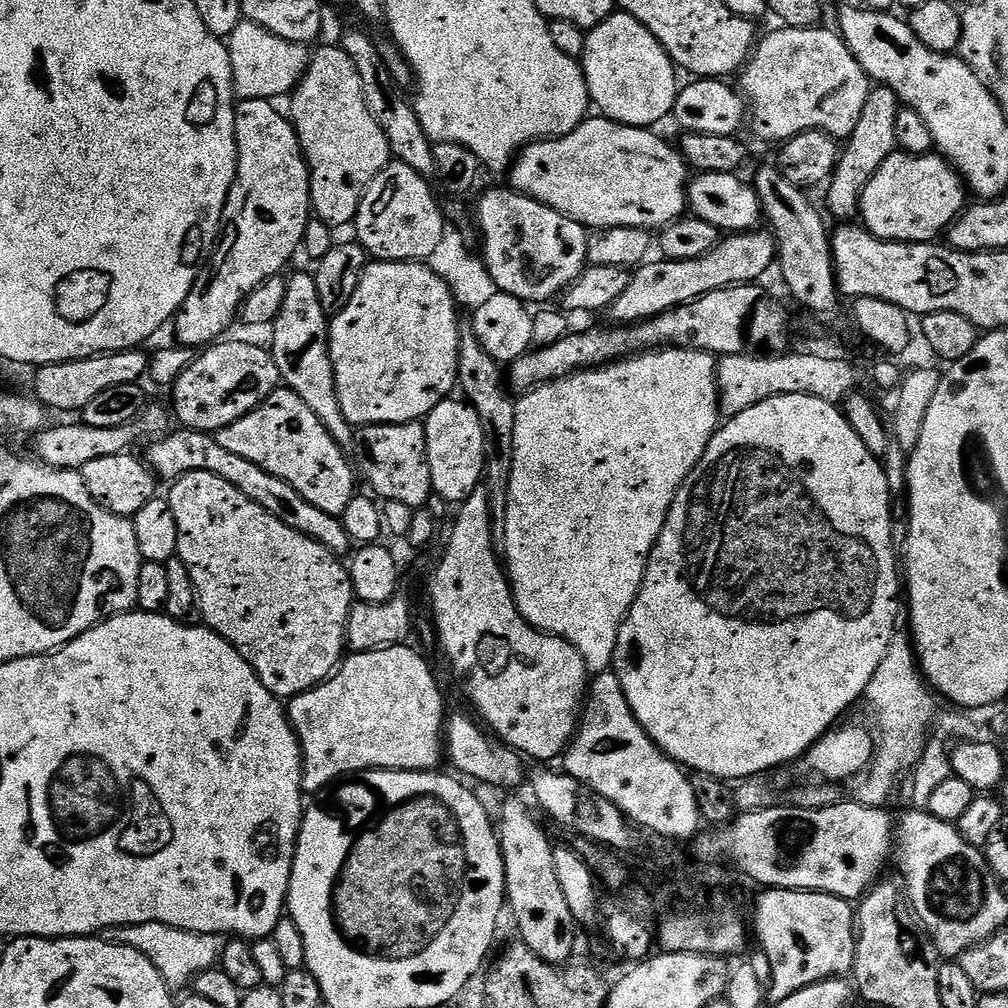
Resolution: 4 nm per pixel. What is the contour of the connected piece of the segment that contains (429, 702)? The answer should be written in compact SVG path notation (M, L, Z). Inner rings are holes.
M407 643L396 644L393 648L379 648L378 650L374 650L373 652L352 652L351 655L347 657L337 667L336 671L332 673L331 676L328 677L324 683L319 684L318 687L313 688L310 692L303 692L302 694L298 694L297 696L291 697L287 701L286 711L288 713L288 718L291 723L293 730L296 732L296 736L300 739L300 753L304 756L304 791L308 794L319 794L324 791L325 788L328 787L329 784L339 781L341 777L345 774L359 774L361 772L367 772L369 770L387 770L390 772L431 772L433 770L439 769L441 767L440 763L445 763L446 760L446 715L444 716L444 696L440 693L440 684L436 681L436 676L432 673L432 668L427 664L426 661L423 660L422 657L419 656L418 653L415 652L414 649L408 648L409 645Z

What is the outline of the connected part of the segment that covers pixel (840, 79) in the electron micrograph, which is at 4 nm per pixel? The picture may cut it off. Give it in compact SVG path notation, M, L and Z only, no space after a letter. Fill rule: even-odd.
M787 26L777 27L777 32L772 32L769 36L761 35L752 54L748 58L748 63L744 65L739 73L738 83L739 91L742 93L747 107L750 109L750 128L756 131L756 136L760 140L776 140L775 142L783 142L794 138L800 132L815 130L824 132L827 136L833 138L847 138L853 130L858 126L858 118L862 118L862 106L866 106L866 98L870 91L870 77L865 68L854 58L854 54L846 46L843 36L839 31L832 32L825 26L817 26L815 28L790 28Z

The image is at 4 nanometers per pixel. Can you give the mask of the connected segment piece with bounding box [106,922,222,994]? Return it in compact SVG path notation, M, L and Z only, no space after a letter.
M146 922L145 924L131 924L125 928L110 928L106 936L113 944L130 946L146 958L150 958L150 962L154 962L154 970L162 974L166 986L176 994L180 994L183 988L187 989L191 986L198 978L198 974L217 967L222 951L222 940L217 934L191 932L174 926L166 926L162 922Z

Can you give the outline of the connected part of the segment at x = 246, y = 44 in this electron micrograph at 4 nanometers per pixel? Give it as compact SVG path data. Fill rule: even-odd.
M242 22L227 37L232 63L232 87L240 100L270 100L287 97L299 84L308 69L310 52L305 45L291 44L251 22Z

